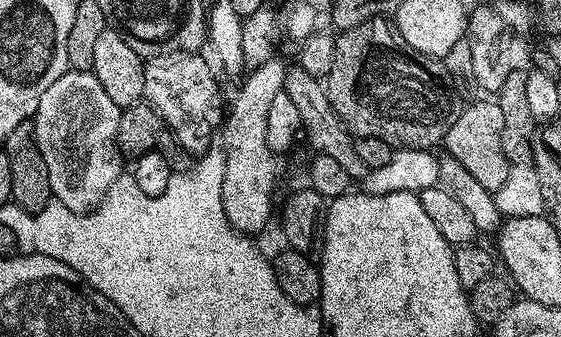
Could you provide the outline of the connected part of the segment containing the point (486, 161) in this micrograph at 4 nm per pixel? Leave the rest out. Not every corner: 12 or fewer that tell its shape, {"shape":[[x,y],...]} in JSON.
{"shape":[[498,99],[452,119],[445,149],[494,194],[512,166]]}

